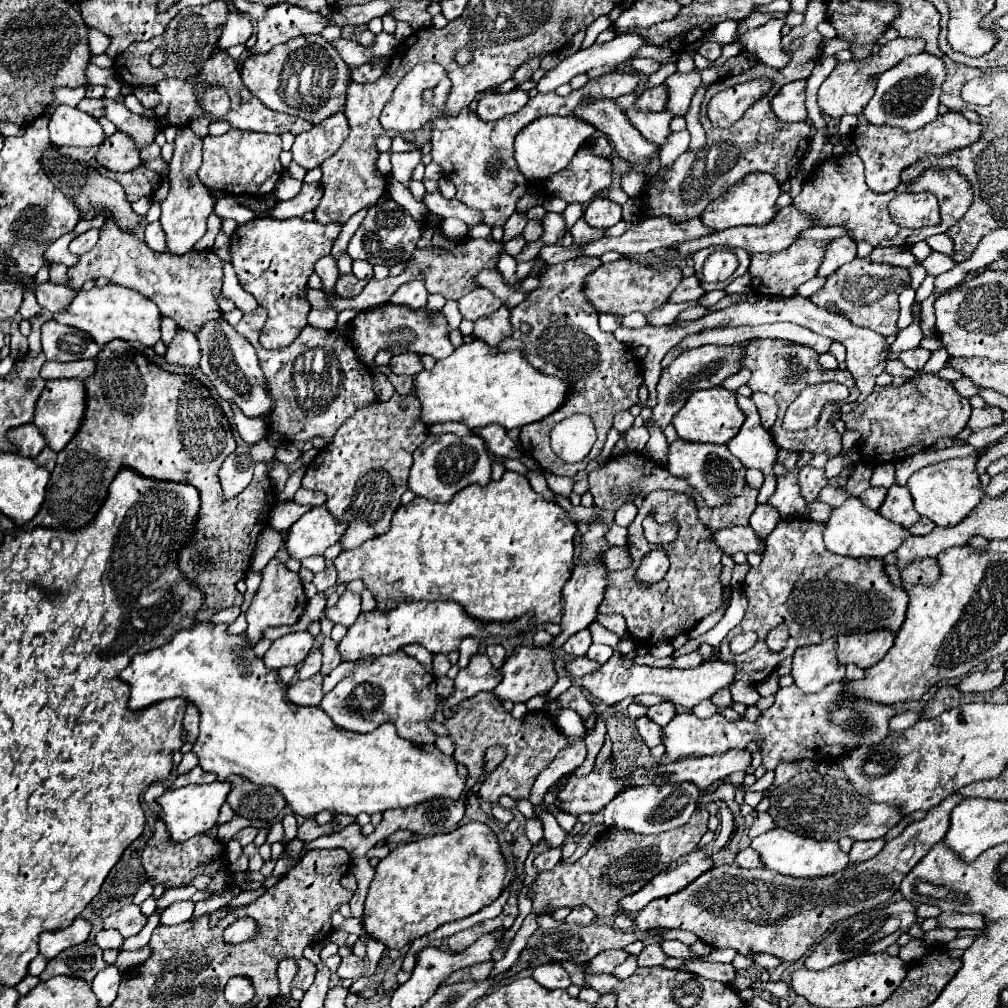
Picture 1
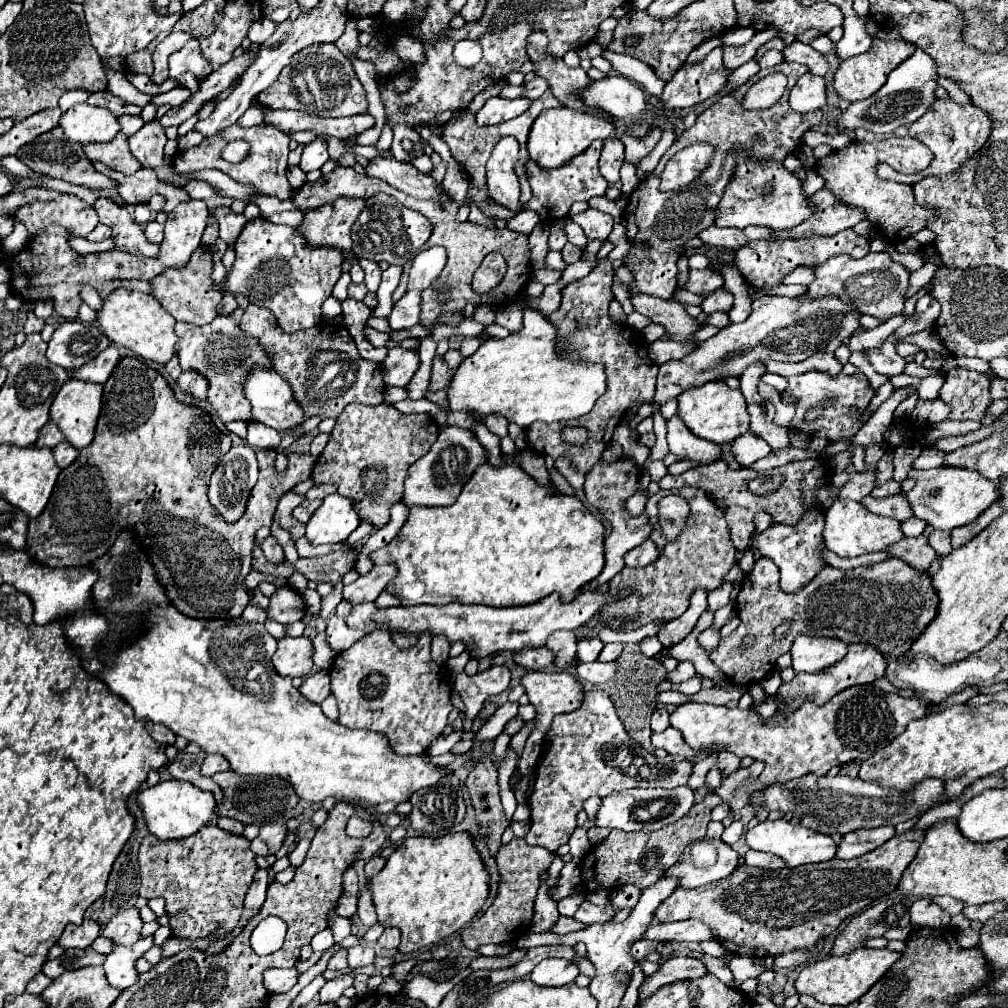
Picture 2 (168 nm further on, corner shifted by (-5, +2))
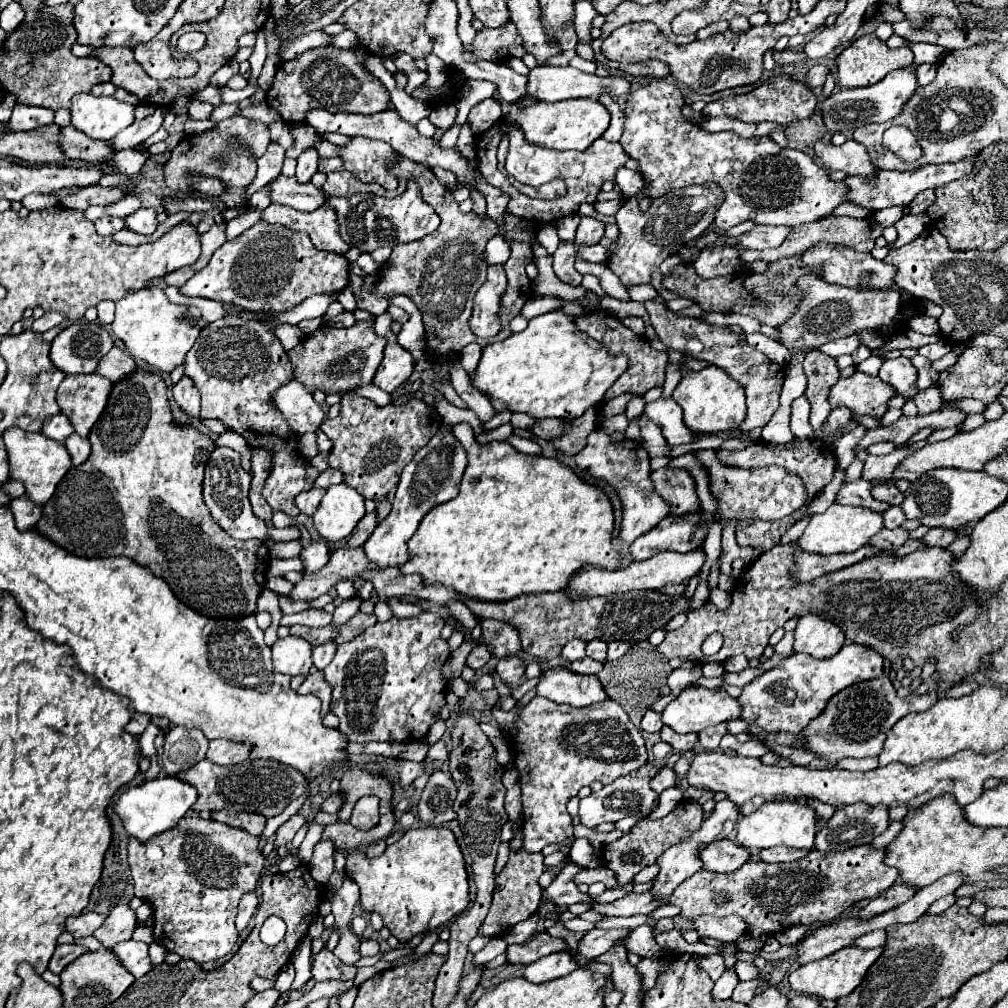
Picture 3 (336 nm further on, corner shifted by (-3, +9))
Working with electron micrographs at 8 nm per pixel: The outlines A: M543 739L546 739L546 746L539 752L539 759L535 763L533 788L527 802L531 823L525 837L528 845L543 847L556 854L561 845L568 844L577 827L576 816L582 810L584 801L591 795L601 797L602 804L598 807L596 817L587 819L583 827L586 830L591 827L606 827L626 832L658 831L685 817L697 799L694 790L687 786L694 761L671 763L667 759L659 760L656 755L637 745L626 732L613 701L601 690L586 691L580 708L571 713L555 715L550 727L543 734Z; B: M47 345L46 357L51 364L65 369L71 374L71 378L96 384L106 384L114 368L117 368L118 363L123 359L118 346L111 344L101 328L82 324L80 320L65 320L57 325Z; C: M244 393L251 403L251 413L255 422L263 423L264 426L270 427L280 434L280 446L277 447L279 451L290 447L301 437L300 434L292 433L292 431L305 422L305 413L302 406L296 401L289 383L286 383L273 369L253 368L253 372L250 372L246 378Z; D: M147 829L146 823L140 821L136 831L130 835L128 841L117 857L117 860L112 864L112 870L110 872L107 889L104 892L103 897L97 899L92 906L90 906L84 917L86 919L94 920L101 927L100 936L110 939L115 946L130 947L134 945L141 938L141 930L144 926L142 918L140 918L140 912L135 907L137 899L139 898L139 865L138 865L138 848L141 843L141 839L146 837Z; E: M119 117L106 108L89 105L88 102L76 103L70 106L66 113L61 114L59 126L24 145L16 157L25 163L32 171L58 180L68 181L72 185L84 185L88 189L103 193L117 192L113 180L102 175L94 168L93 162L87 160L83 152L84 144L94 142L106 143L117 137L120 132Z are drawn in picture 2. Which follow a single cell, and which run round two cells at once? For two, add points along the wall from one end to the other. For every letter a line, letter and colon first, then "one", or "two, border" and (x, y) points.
A: two, border (686, 785), (667, 789), (660, 787), (626, 788), (612, 792), (602, 798)
B: two, border (110, 343), (97, 356), (70, 373)
C: one
D: two, border (134, 907), (129, 906), (120, 910), (101, 928)
E: two, border (59, 126), (70, 140), (82, 146)

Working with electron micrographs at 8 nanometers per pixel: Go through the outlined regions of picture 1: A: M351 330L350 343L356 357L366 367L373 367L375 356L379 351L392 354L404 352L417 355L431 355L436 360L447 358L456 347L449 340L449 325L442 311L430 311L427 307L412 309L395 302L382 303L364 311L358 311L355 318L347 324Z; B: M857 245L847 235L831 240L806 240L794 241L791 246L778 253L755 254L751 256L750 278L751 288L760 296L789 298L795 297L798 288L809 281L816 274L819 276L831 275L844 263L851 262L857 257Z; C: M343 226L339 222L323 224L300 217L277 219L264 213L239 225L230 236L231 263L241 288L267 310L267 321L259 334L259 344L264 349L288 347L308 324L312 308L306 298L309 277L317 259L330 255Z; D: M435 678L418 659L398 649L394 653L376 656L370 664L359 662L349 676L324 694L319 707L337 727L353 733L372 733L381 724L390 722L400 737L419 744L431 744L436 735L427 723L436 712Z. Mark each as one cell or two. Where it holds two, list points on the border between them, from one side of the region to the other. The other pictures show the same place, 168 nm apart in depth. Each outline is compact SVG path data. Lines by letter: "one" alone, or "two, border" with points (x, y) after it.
A: one
B: two, border (828, 240), (825, 244), (817, 273)
C: one
D: one

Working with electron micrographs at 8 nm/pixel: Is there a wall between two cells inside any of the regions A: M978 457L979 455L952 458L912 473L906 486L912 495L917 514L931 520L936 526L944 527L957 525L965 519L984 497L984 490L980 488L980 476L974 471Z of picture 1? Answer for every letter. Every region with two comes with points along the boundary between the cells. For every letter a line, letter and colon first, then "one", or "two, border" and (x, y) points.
A: one

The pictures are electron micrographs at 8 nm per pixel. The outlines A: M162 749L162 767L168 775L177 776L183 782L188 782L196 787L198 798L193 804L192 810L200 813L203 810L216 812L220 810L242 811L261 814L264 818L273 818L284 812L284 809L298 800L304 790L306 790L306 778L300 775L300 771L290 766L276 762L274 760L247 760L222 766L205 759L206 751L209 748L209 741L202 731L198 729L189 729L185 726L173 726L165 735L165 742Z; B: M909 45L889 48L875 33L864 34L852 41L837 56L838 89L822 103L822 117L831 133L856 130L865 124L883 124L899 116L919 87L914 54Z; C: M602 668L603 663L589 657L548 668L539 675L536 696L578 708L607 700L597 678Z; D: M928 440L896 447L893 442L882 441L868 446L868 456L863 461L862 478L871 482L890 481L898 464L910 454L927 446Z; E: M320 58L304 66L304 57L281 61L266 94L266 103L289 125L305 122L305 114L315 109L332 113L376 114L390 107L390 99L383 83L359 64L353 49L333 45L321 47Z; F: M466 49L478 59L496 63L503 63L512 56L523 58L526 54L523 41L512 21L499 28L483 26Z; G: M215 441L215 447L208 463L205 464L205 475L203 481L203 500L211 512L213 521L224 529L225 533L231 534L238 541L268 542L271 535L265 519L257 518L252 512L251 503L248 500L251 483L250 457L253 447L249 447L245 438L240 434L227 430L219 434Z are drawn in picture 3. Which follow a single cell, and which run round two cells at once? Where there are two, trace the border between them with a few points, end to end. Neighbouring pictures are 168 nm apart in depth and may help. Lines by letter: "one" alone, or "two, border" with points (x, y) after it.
A: two, border (204, 759), (190, 768), (176, 775)
B: two, border (912, 63), (892, 70), (882, 79), (870, 85), (838, 88)
C: two, border (564, 665), (573, 672), (596, 675)
D: two, border (896, 448), (887, 454), (869, 453)
E: one
F: one
G: two, border (215, 447), (224, 445), (235, 449), (240, 454), (240, 463), (250, 473)

